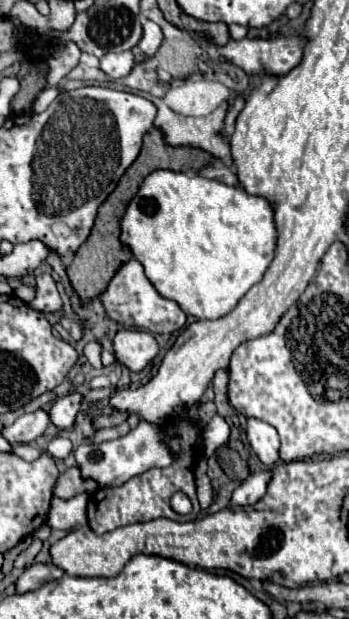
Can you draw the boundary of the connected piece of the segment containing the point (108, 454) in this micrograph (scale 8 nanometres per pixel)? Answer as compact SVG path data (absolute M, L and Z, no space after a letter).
M140 421L140 425L130 431L124 437L118 437L116 441L106 441L100 445L80 445L74 449L74 457L78 461L78 467L84 477L98 481L100 487L116 487L124 481L152 469L152 467L168 467L176 457L166 445L166 439L162 437L162 427L154 423Z

